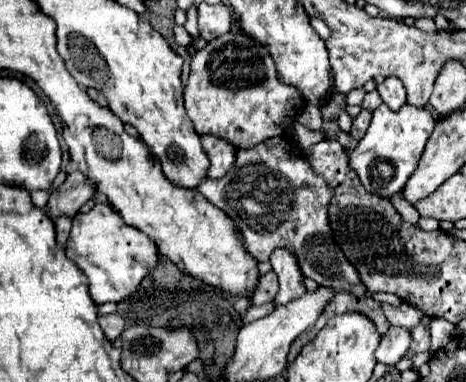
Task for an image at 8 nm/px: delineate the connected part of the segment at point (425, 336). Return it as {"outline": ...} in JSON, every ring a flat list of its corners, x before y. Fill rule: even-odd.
{"outline":[[418,324,418,326,414,326,414,328,410,330,410,334,412,334,410,352,414,352,414,354,426,352,428,346,430,346,430,332,428,332,428,328,422,326,422,324]]}

